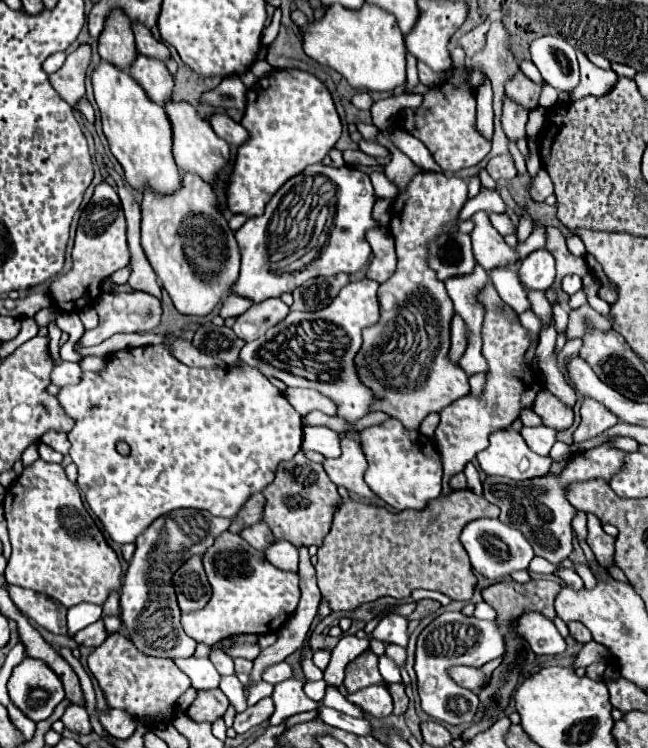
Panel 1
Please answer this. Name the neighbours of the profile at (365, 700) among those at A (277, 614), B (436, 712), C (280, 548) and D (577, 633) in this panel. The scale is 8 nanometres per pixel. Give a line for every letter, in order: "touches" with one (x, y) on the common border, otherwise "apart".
A: apart
B: apart
C: apart
D: apart

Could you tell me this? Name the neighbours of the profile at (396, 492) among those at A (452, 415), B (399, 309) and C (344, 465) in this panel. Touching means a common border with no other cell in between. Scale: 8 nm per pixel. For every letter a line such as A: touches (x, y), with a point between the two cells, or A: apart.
A: touches (438, 450)
B: touches (404, 424)
C: touches (365, 469)

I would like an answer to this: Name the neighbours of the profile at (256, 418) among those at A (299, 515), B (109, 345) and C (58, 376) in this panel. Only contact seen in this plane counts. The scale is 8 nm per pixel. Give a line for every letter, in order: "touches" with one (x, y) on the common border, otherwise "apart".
A: touches (276, 467)
B: touches (128, 347)
C: touches (74, 383)

